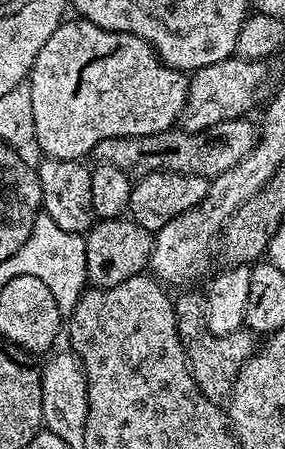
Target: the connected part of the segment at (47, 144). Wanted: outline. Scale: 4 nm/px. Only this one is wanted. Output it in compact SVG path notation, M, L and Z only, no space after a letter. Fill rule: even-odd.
M84 20L69 21L62 21L55 32L51 32L51 40L39 48L39 56L35 56L27 79L38 151L45 158L81 160L92 155L93 146L99 144L99 140L111 136L158 134L170 129L176 123L187 96L189 83L186 75L162 62L139 36L104 30Z

